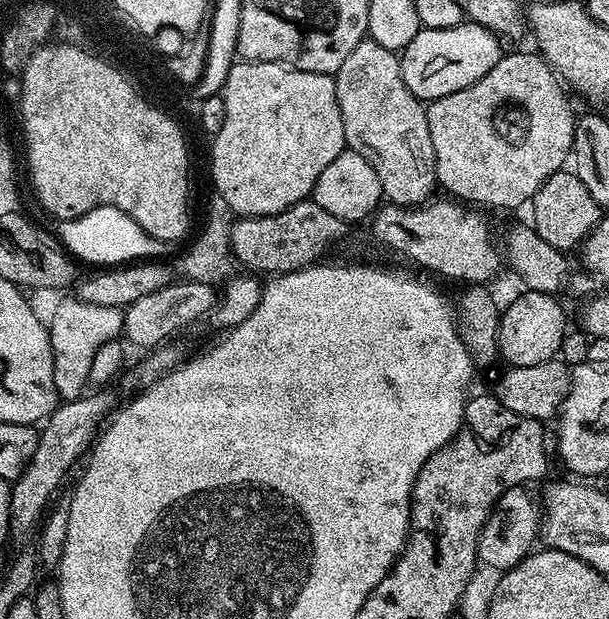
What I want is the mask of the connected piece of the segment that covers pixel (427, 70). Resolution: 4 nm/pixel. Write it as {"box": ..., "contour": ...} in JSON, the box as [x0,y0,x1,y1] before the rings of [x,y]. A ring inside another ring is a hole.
{"box":[400,20,504,103],"contour":[[[467,20],[456,27],[443,29],[418,30],[418,34],[400,53],[400,71],[408,91],[416,95],[418,100],[429,103],[444,95],[452,95],[452,91],[464,91],[464,87],[472,87],[479,81],[504,55],[503,42],[498,34],[472,20]]]}

